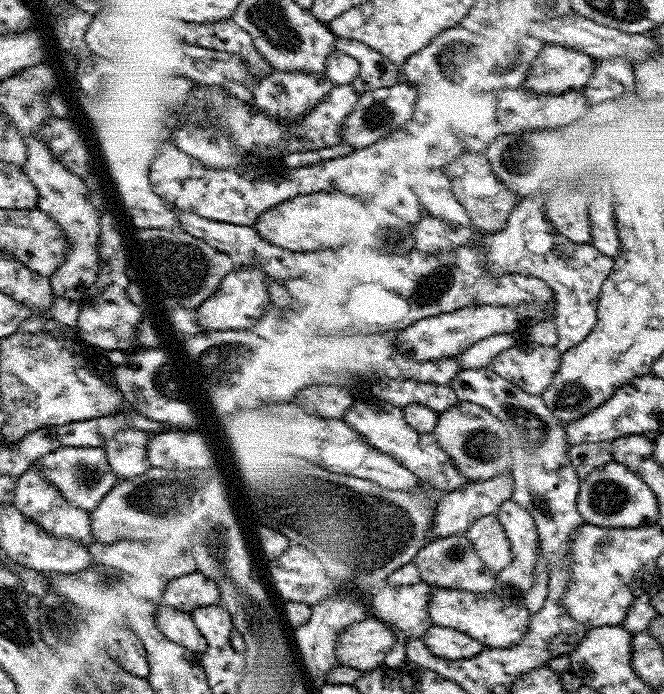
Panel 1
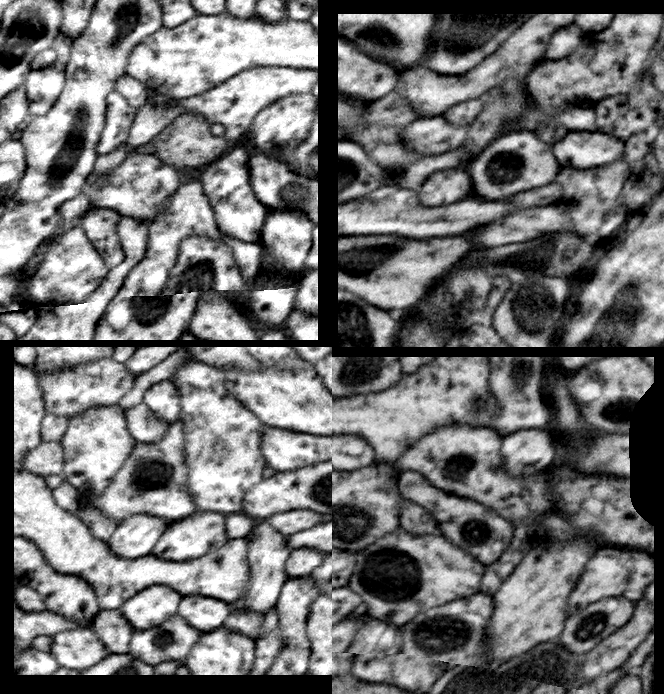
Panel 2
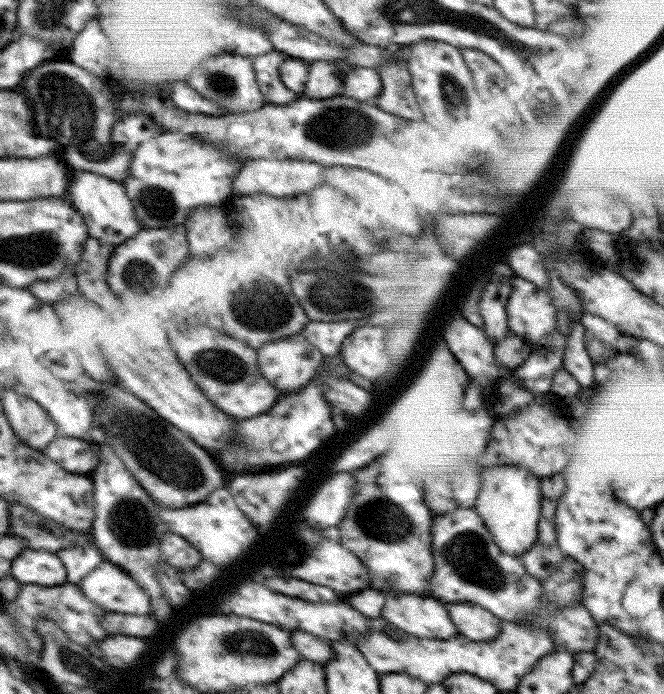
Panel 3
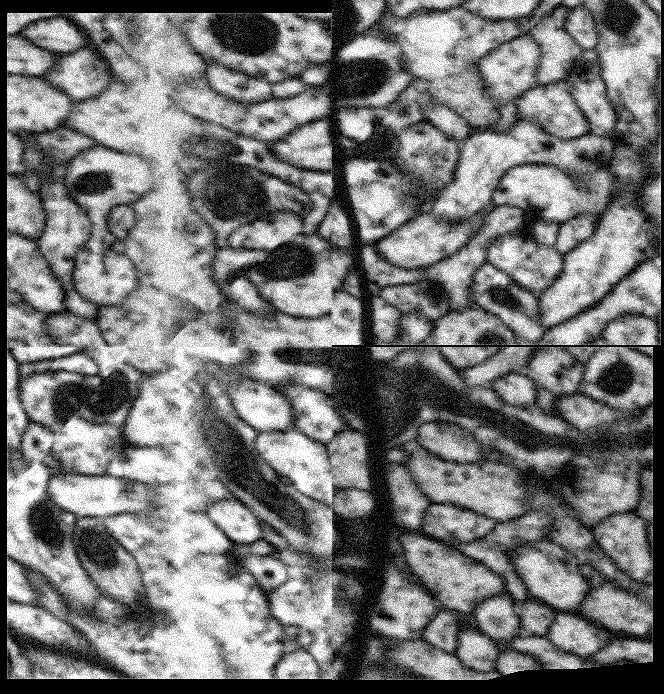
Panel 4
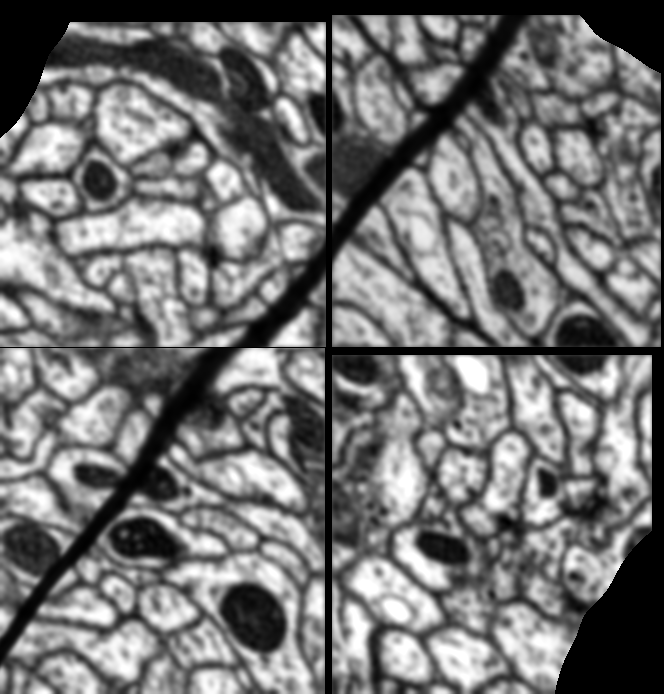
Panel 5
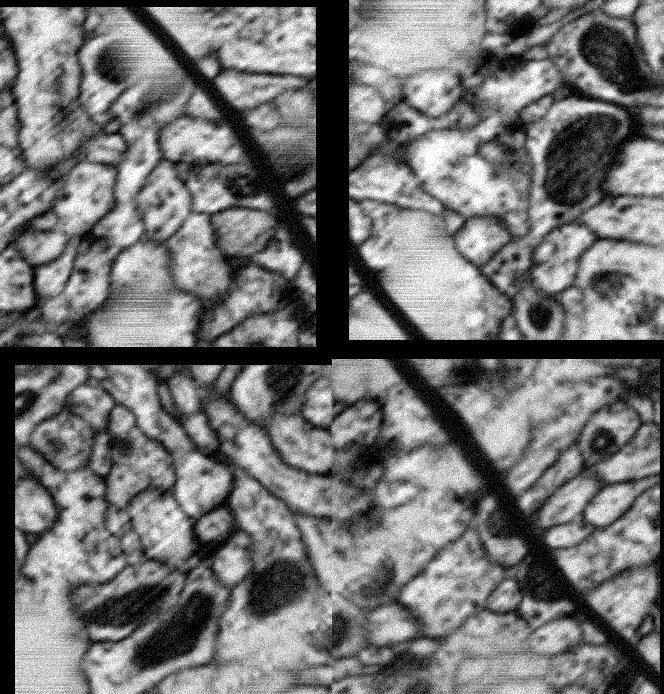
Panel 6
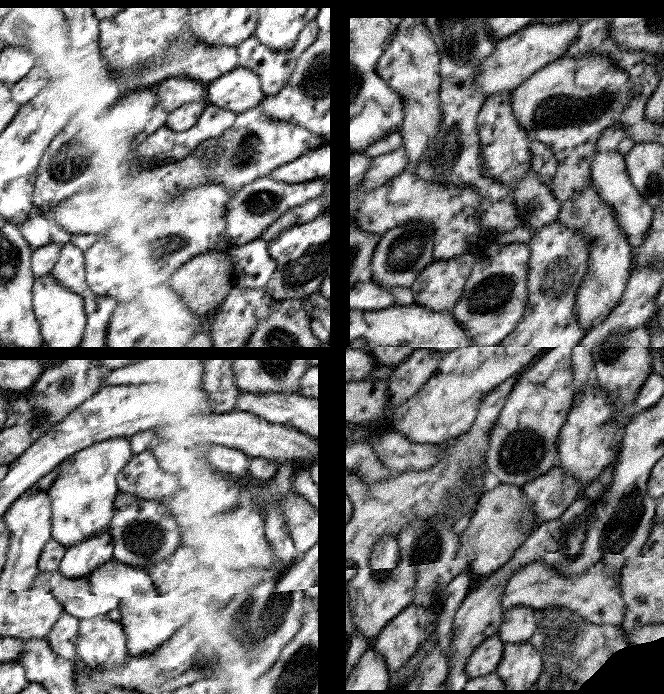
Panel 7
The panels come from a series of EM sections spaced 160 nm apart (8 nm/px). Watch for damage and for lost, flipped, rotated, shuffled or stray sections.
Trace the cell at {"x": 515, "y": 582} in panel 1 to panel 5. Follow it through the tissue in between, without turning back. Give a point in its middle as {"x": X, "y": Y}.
{"x": 225, "y": 180}

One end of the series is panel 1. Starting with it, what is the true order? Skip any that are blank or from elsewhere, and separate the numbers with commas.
1, 4, 5, 7, 6, 3, 2

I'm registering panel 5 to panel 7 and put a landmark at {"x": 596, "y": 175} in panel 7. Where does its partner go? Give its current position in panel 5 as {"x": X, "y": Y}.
{"x": 492, "y": 490}

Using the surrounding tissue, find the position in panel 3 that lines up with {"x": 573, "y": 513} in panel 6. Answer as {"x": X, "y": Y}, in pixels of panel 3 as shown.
{"x": 76, "y": 428}

